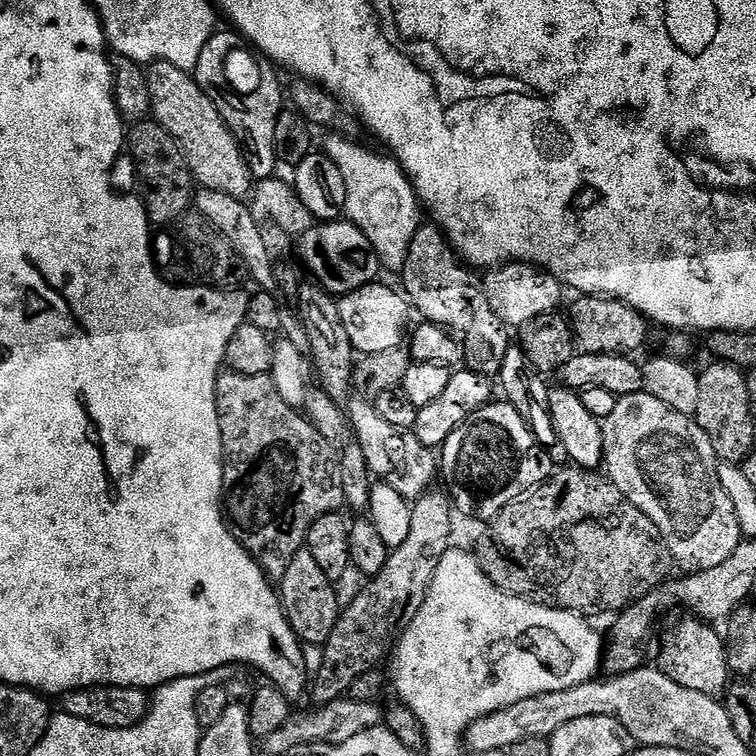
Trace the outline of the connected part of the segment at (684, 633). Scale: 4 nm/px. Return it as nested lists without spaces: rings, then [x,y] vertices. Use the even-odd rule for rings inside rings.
[[[684,618],[673,628],[664,632],[660,640],[660,661],[658,667],[666,674],[666,678],[674,678],[678,686],[686,686],[686,690],[698,690],[698,694],[706,694],[717,698],[723,697],[730,687],[728,668],[730,669],[730,652],[726,640],[715,632],[711,623],[695,618]]]

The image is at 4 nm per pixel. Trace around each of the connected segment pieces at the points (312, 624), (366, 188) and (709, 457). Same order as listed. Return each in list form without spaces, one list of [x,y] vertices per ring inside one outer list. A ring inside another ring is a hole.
[[[307,546],[290,558],[290,566],[286,566],[286,574],[278,582],[278,595],[280,605],[284,607],[286,618],[301,645],[323,646],[330,638],[342,611],[342,601],[336,597],[336,588],[337,585],[326,578],[326,574],[322,574],[318,561],[312,557]]]
[[[332,136],[322,145],[325,156],[342,170],[346,182],[346,206],[344,216],[370,238],[378,254],[381,265],[392,272],[399,273],[406,262],[410,242],[414,234],[422,227],[420,211],[422,205],[417,197],[412,181],[404,174],[400,161],[391,155],[379,156],[368,148],[363,148],[356,140],[347,140],[344,136]]]
[[[646,391],[619,397],[614,410],[602,423],[603,467],[608,468],[607,479],[618,486],[620,493],[642,510],[650,522],[654,522],[669,557],[675,563],[677,560],[688,574],[705,572],[710,570],[710,566],[718,566],[718,562],[730,558],[741,542],[737,535],[740,532],[738,514],[734,514],[734,505],[730,498],[726,498],[726,490],[722,490],[718,461],[706,430],[699,428],[693,417],[678,413]]]

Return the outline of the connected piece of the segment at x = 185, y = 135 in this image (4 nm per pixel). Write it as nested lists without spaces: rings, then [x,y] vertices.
[[[161,60],[151,65],[147,73],[152,103],[151,119],[163,126],[178,142],[184,151],[193,181],[200,188],[218,190],[237,198],[247,197],[253,191],[254,181],[248,163],[244,161],[244,149],[226,126],[222,114],[218,114],[218,106],[214,106],[214,102],[210,102],[208,95],[198,86],[195,75]]]

